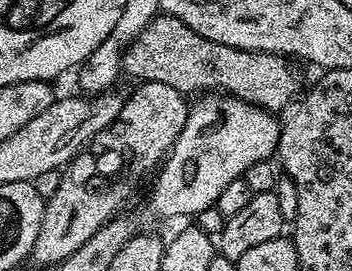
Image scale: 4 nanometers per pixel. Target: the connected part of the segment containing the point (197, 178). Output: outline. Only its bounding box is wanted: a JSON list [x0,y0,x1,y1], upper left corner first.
[149,97,281,219]

